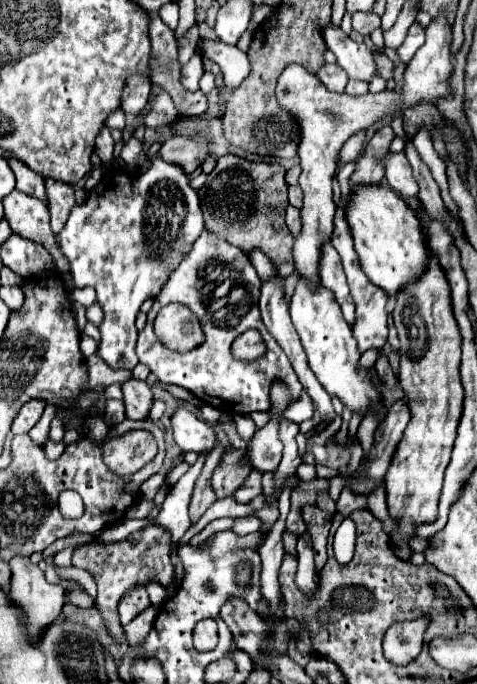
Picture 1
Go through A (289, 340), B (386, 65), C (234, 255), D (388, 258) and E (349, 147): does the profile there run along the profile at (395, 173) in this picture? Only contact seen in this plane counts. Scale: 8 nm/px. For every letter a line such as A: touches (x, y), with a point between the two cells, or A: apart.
A: apart
B: apart
C: apart
D: touches (393, 190)
E: apart

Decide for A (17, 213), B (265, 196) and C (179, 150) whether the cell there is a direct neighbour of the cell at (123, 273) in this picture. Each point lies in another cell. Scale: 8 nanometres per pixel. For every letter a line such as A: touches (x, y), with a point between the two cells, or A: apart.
A: touches (63, 254)
B: touches (201, 211)
C: touches (173, 163)

